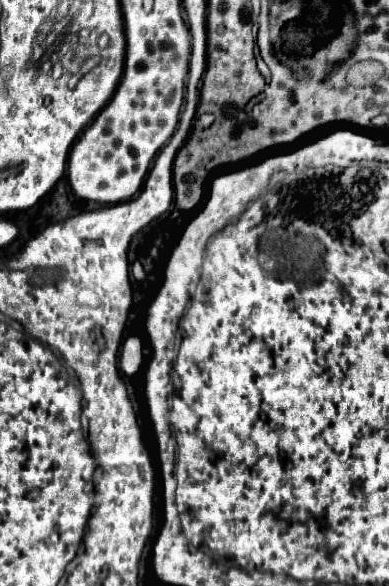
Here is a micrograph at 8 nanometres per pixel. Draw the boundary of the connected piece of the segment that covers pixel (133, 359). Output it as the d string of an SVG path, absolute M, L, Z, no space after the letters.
M127 337L123 347L121 347L121 357L119 357L119 367L121 371L131 377L139 371L143 363L143 353L141 353L141 339L139 337Z

